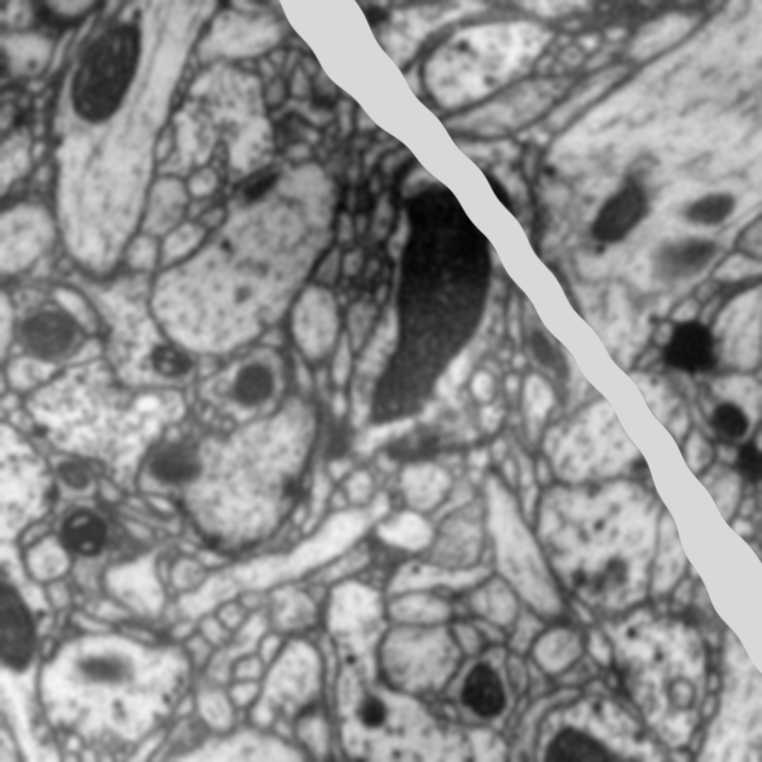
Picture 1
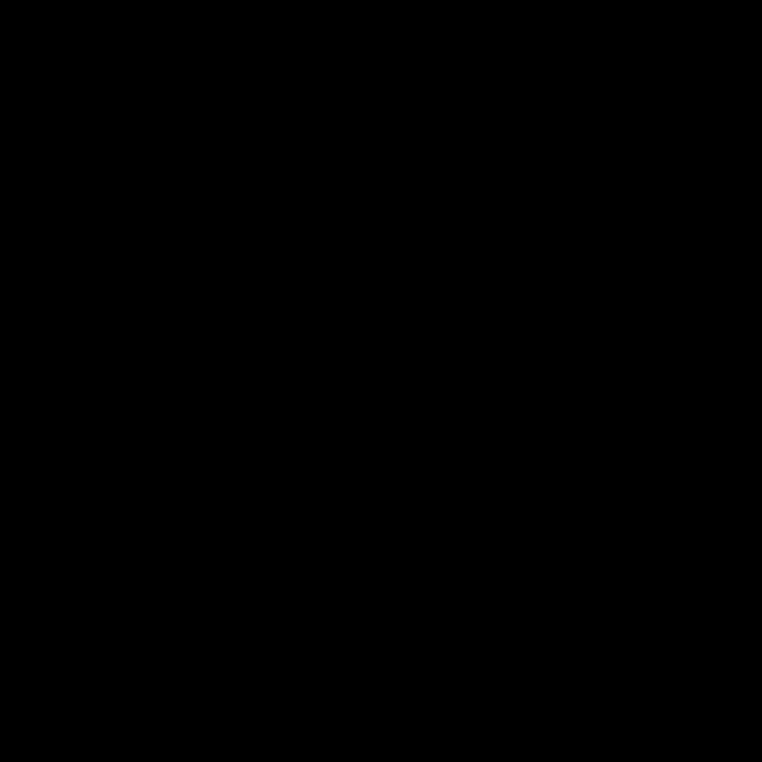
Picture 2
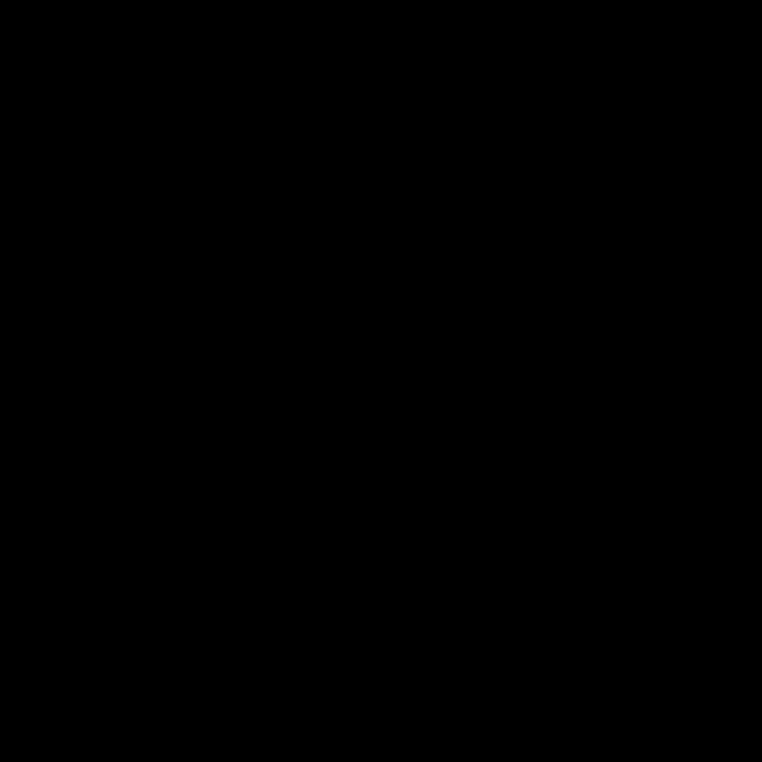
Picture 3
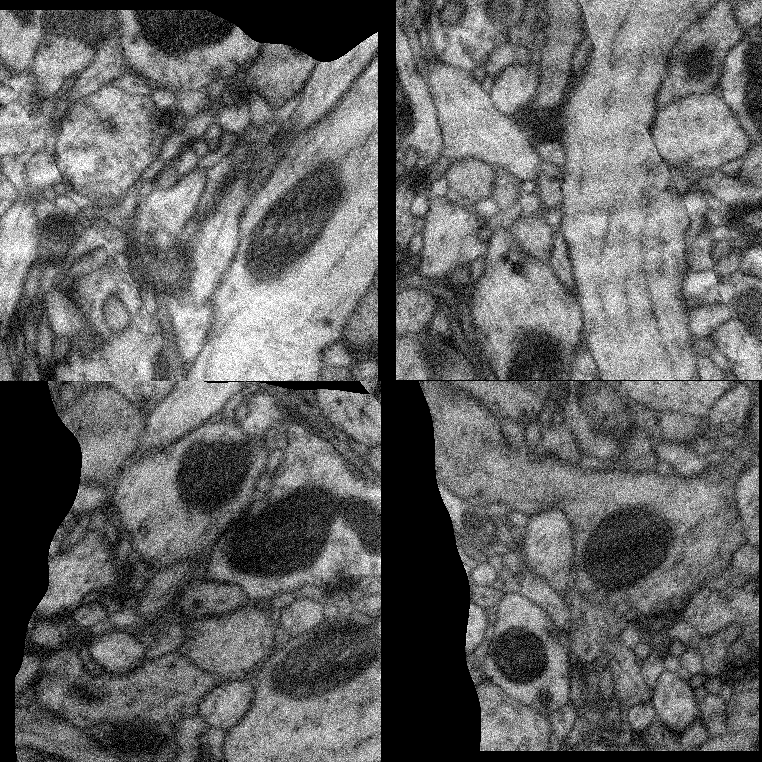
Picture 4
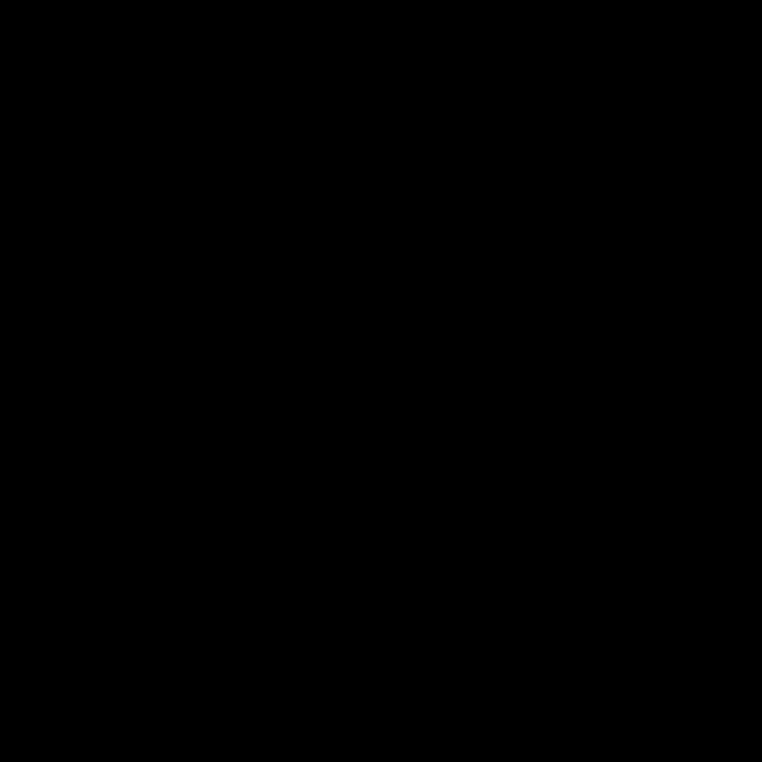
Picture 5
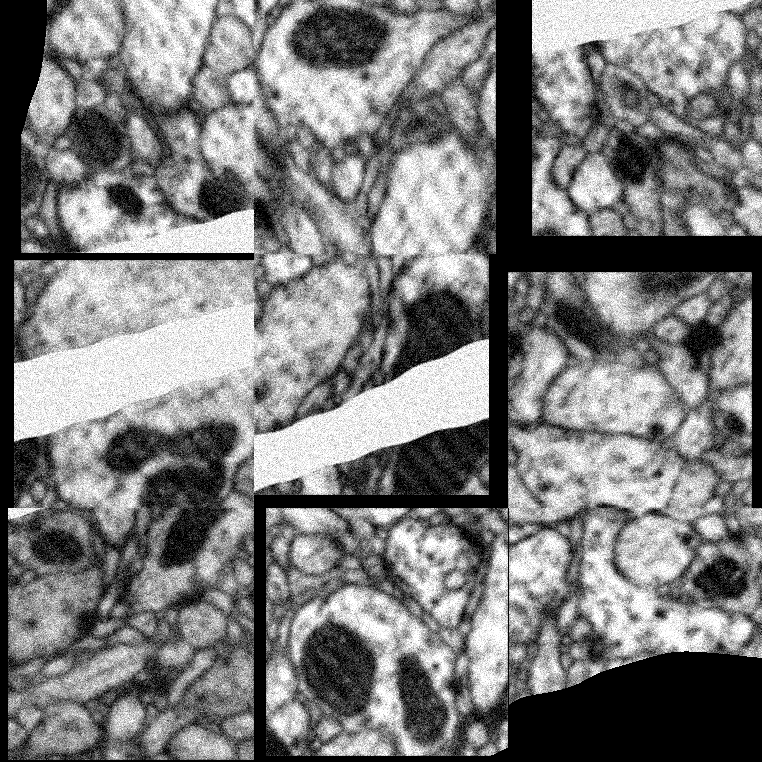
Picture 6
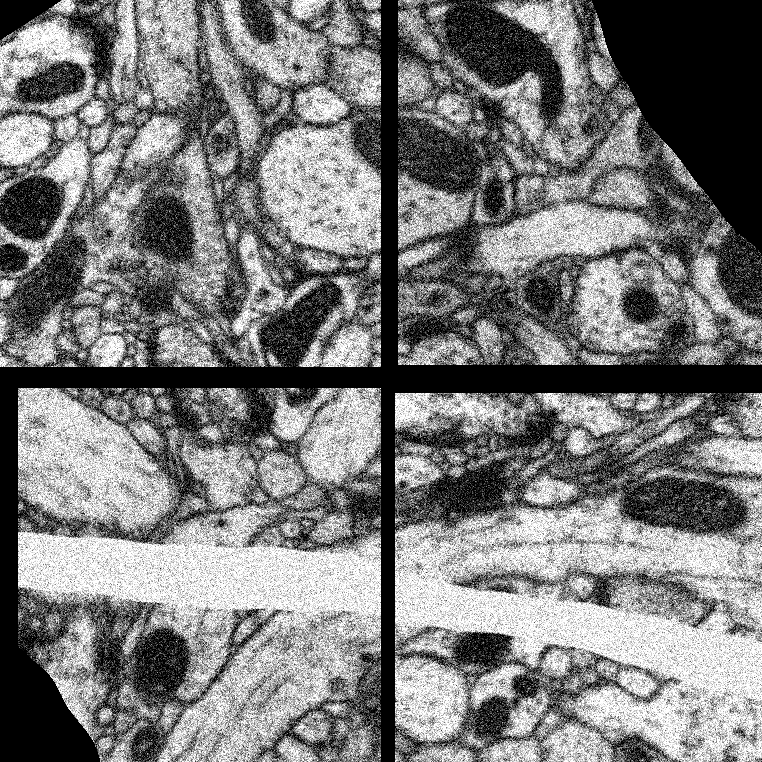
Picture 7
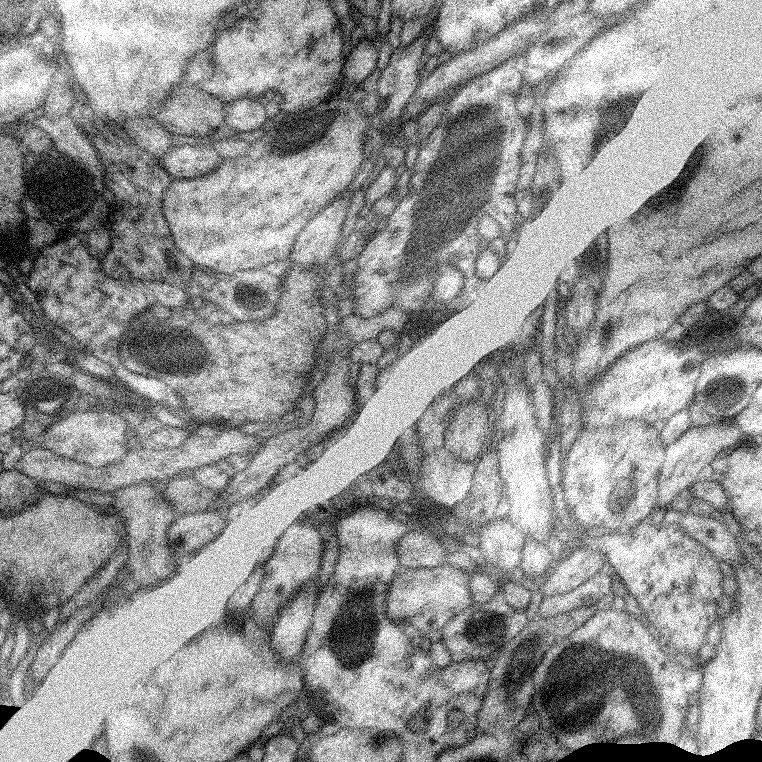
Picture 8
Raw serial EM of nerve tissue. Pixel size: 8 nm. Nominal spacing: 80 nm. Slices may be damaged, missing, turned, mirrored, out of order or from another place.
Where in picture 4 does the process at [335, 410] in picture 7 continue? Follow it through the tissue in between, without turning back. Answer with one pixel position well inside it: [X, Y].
[472, 127]

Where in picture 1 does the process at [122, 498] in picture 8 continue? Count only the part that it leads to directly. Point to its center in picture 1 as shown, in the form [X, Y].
[213, 704]

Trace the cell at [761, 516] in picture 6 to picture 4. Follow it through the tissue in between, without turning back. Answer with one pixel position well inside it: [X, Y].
[533, 234]

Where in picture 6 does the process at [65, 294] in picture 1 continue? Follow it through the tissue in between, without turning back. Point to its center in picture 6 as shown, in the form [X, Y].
[146, 144]

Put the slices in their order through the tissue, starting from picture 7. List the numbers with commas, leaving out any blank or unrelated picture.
7, 4, 8, 1, 6

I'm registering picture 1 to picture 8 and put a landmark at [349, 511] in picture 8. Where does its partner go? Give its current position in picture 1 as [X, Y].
[326, 602]

